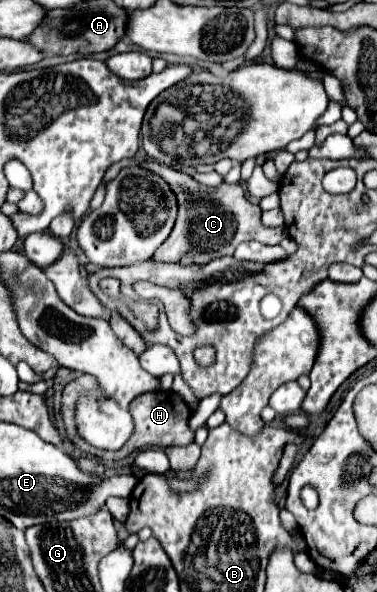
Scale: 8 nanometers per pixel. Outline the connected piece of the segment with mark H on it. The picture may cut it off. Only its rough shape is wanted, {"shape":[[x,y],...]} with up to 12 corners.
{"shape":[[175,391],[133,399],[135,433],[119,461],[133,451],[189,445],[191,409]]}

